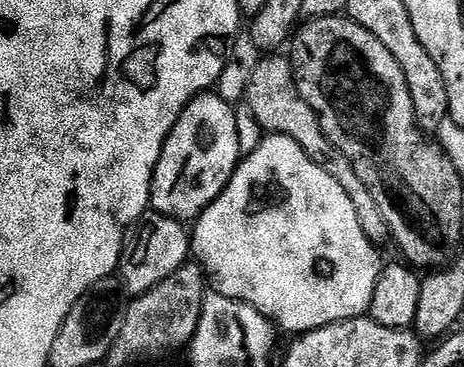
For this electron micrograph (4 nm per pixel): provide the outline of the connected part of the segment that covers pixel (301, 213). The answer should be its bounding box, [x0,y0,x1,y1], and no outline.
[190,134,382,332]

